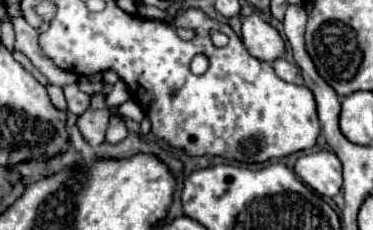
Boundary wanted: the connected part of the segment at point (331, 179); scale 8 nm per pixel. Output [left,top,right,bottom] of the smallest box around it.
[293,150,343,198]

